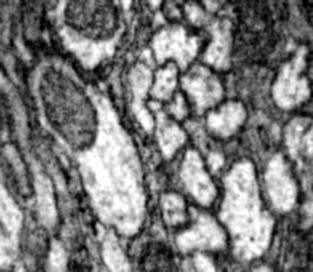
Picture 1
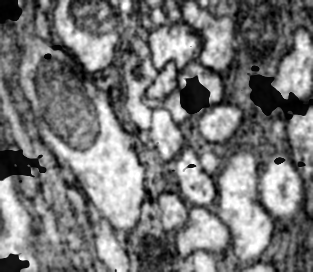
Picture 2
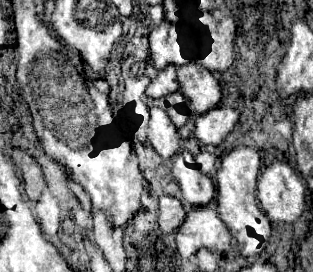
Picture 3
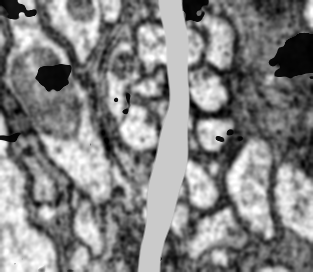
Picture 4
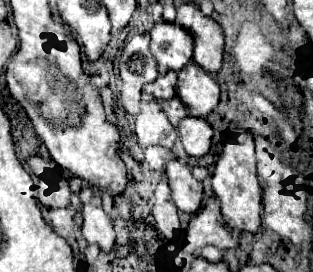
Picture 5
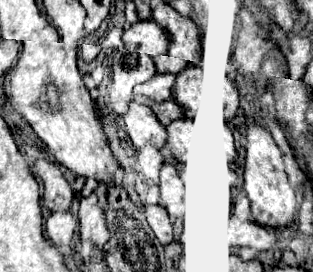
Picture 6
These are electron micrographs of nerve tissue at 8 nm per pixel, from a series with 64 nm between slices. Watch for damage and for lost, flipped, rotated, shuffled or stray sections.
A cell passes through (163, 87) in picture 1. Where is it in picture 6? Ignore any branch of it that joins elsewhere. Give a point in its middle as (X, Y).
(159, 89)

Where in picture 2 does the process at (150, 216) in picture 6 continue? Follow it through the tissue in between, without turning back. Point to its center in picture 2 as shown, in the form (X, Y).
(175, 213)

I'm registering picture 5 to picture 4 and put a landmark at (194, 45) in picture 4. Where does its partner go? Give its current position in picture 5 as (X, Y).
(185, 45)

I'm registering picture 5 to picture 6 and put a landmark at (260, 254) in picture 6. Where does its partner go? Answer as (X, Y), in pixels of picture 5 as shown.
(226, 252)

